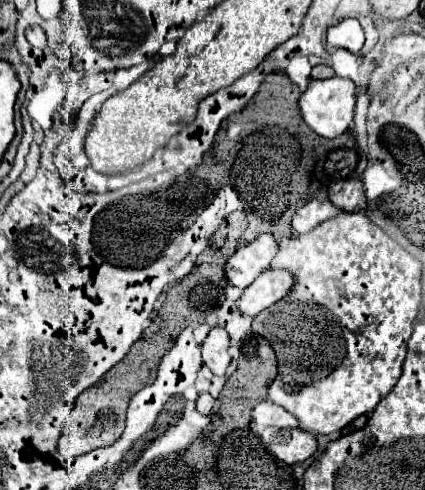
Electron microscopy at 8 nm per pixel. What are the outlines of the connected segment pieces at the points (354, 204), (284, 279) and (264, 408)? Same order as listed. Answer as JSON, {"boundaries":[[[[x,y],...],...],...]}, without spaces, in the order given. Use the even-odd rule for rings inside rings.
{"boundaries":[[[[343,179],[329,185],[329,201],[341,211],[365,211],[367,199],[363,183],[357,179]]],[[[267,269],[263,271],[241,295],[239,309],[243,315],[255,317],[263,309],[271,307],[275,301],[285,297],[293,287],[291,273],[283,269]]],[[[265,399],[257,404],[252,411],[251,429],[260,435],[268,426],[274,427],[297,427],[297,419],[285,411],[281,405],[277,405],[269,399]]]]}

